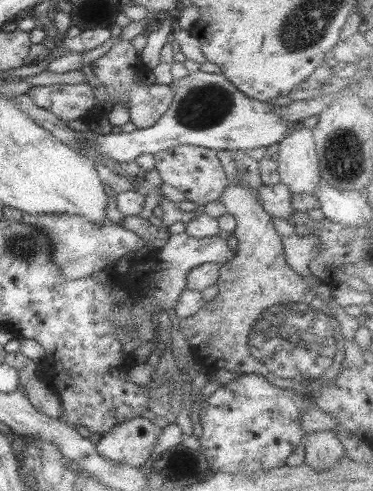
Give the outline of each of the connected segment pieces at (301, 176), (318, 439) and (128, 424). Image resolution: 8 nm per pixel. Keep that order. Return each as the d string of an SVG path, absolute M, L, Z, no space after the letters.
M292 125L278 144L276 172L280 183L293 194L313 192L320 172L311 130Z
M333 431L306 433L303 442L304 466L313 472L333 469L340 462L339 458L345 455Z
M134 417L101 436L94 452L114 464L139 468L151 455L161 430L153 421Z

